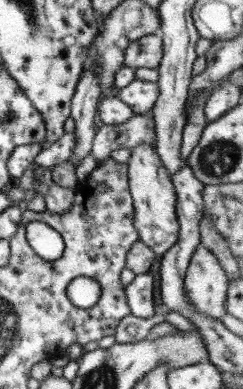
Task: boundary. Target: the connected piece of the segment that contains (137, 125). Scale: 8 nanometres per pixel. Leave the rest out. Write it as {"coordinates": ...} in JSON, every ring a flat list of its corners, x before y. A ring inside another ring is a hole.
{"coordinates":[[134,114,123,125,103,125,97,129,92,144,92,155,97,165,111,156,111,152,127,148,131,150,143,143,155,145,156,132,154,119,145,114]]}

